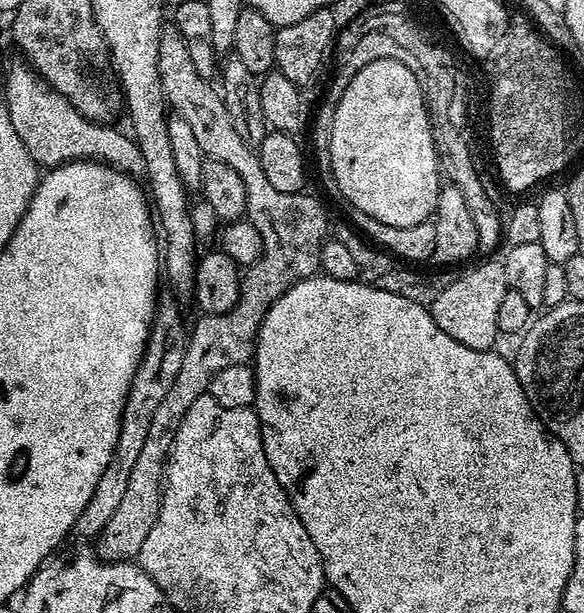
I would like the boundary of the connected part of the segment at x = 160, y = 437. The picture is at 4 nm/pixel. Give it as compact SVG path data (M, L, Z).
M173 26L166 27L159 38L159 82L163 86L166 105L190 124L199 142L199 150L203 150L206 158L227 162L227 166L239 174L247 190L245 216L259 232L263 250L255 263L244 269L235 306L231 306L231 310L222 316L202 315L201 321L188 329L183 366L179 366L179 374L175 374L171 390L167 390L151 418L143 451L131 470L131 479L119 502L119 510L115 510L111 522L107 522L96 541L96 555L110 562L133 562L140 557L143 542L159 518L165 466L169 462L169 451L179 430L179 422L183 422L183 414L191 410L195 398L208 393L211 378L215 378L219 370L252 361L253 349L257 347L257 331L261 329L267 310L271 310L274 302L288 288L309 276L318 275L321 245L327 239L325 231L329 228L325 208L315 197L305 196L304 191L280 192L271 186L271 182L267 182L267 174L263 174L256 151L245 144L235 126L231 126L231 118L227 115L227 106L223 106L220 91L214 85L212 88L210 81L199 74L194 49L190 41L188 44L185 40L188 39Z

